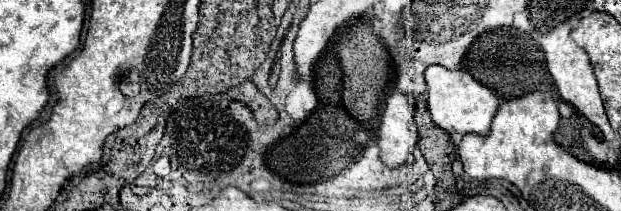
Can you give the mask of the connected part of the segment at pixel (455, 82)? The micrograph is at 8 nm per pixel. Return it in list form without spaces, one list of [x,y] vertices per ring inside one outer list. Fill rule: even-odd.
[[[444,66],[426,68],[426,86],[428,86],[428,112],[436,126],[448,134],[476,132],[486,136],[490,132],[492,118],[500,106],[500,100],[494,90],[476,82],[470,74],[462,70],[448,70]]]

